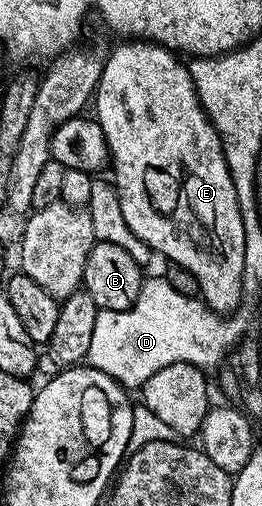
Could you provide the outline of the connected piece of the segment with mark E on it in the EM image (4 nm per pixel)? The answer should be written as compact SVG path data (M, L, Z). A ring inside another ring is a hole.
M124 42L121 48L116 48L104 61L104 69L101 72L94 93L94 106L96 112L94 118L102 126L102 134L106 134L108 143L108 154L110 157L110 172L116 175L114 187L118 194L118 206L122 208L122 218L126 220L126 226L147 248L153 253L165 256L165 261L182 266L198 278L200 287L199 295L208 307L221 314L235 313L235 308L239 306L240 299L246 296L244 291L244 259L246 258L246 230L242 222L242 214L238 206L238 194L234 190L234 182L230 178L230 170L226 166L224 151L220 145L220 135L214 130L214 126L208 121L208 115L204 113L204 108L200 105L200 100L196 97L194 84L188 73L187 63L177 53L170 52L159 44L151 42ZM139 148L156 148L152 156L147 156L144 152L139 152Z

